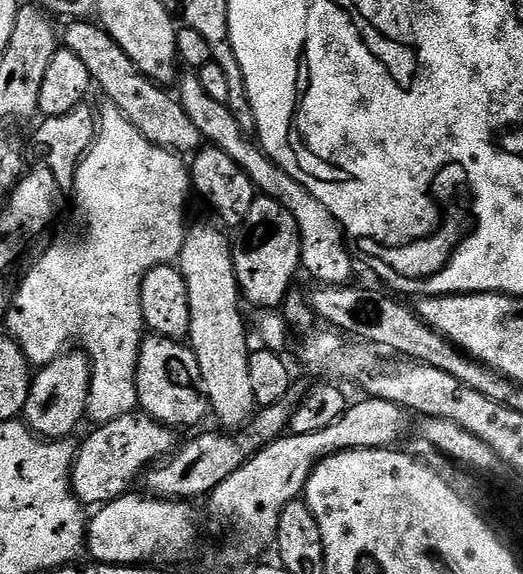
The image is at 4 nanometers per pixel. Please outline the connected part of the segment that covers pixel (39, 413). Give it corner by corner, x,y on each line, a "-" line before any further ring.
65,351
55,360
42,366
38,373
36,370
29,386
23,420
28,425
29,432
42,439
68,438
73,435
69,433
76,431
77,424
86,420
93,370
88,357
81,351

